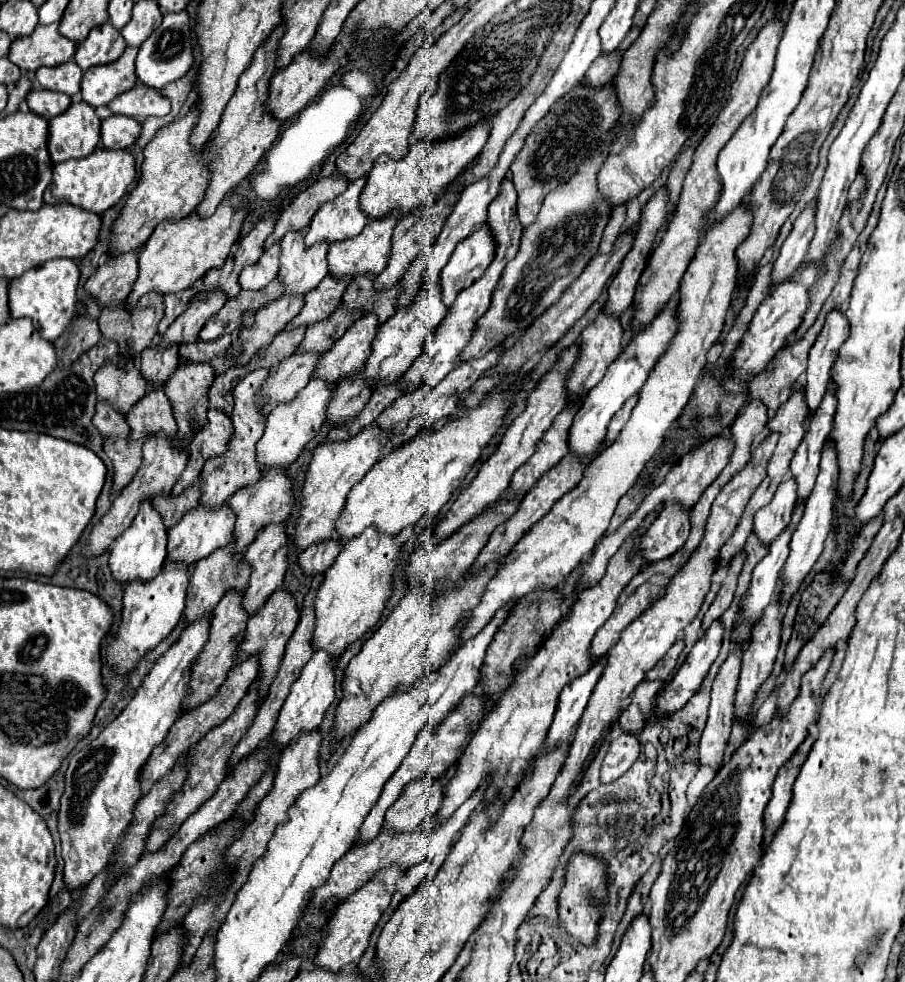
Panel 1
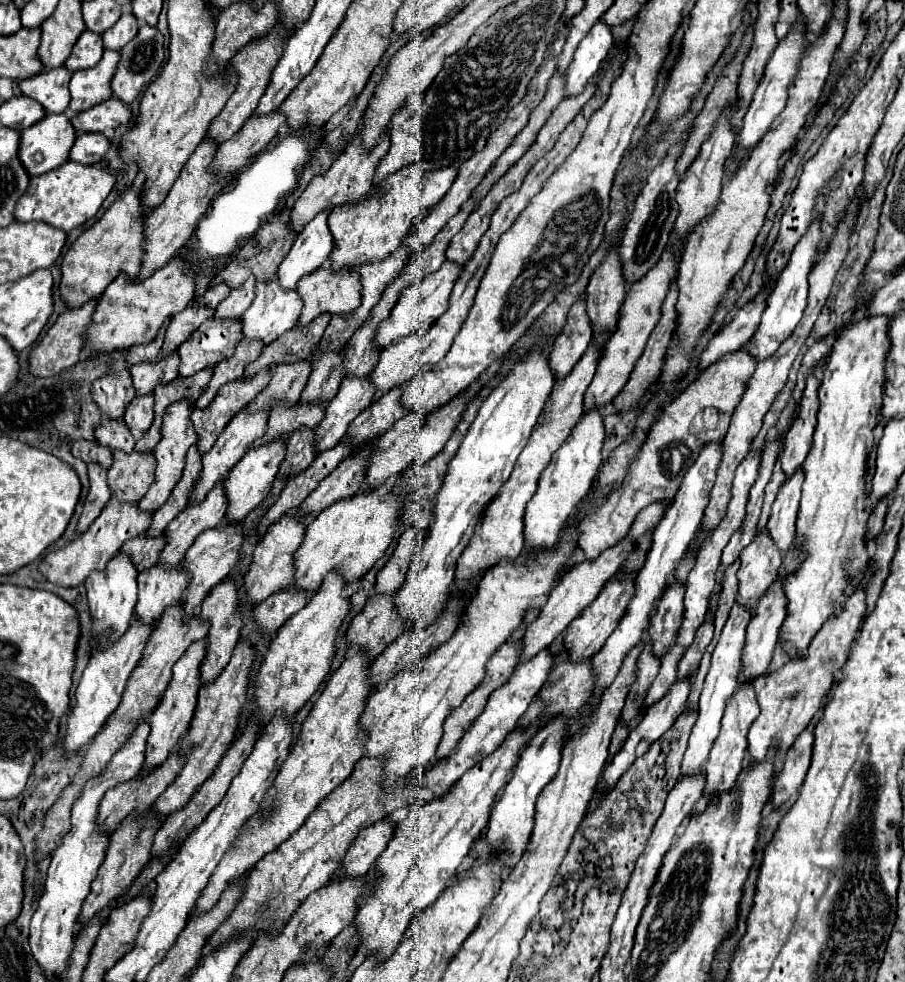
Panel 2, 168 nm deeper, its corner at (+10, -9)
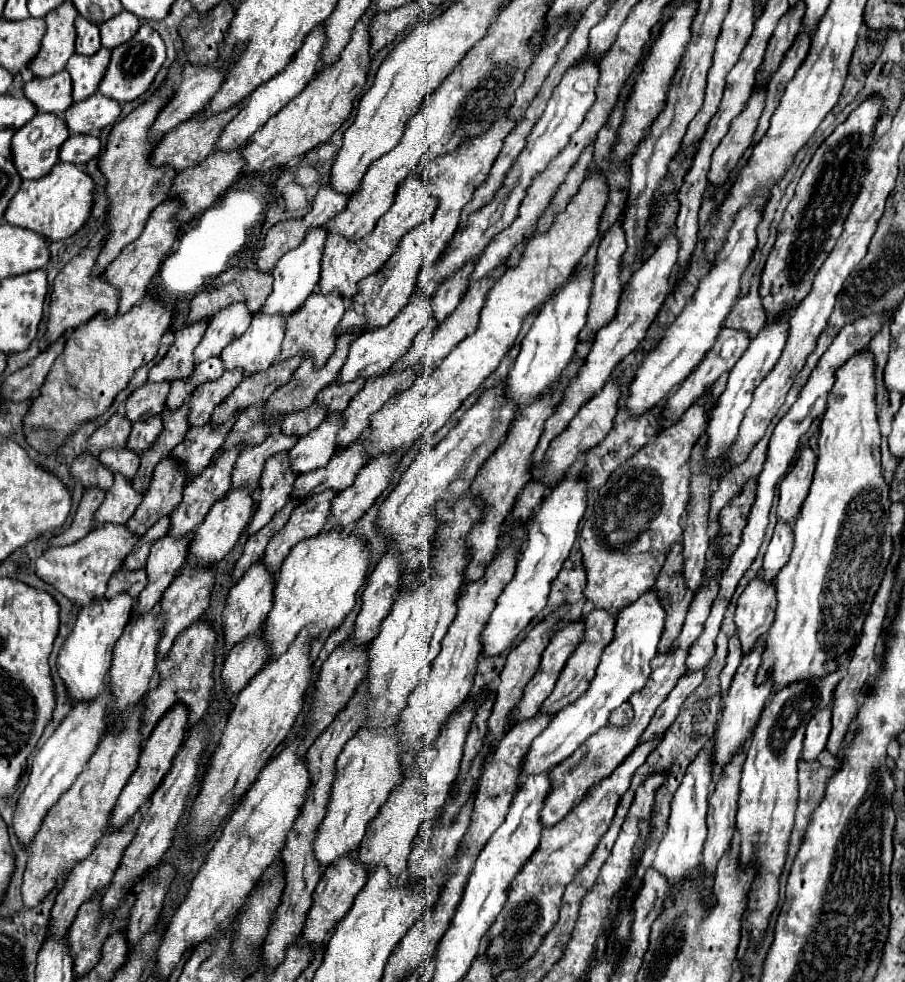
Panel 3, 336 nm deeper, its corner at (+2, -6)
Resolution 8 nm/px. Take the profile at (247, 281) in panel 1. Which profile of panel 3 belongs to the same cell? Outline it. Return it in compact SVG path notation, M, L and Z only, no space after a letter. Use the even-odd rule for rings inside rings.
M233 303L231 307L223 307L223 311L219 311L211 319L203 335L203 341L195 349L195 363L201 363L213 355L219 355L233 339L243 335L251 319L253 319L253 313L247 311L247 303Z

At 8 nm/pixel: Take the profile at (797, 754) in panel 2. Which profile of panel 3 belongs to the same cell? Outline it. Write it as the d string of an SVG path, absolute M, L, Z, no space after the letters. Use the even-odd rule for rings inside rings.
M821 709L807 723L807 733L803 743L803 761L807 763L817 761L817 755L825 749L829 731L831 731L831 709Z

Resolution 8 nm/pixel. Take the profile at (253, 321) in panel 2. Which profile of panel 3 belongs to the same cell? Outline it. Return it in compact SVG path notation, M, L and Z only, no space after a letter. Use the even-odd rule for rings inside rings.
M257 311L251 327L221 353L225 369L243 367L249 375L267 369L279 357L285 323L287 317L283 315L259 315Z

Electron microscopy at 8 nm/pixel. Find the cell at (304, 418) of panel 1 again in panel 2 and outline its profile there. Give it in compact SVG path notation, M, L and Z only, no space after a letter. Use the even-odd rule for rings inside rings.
M275 440L261 448L247 450L247 454L233 466L233 470L227 474L227 480L223 484L223 490L227 494L227 510L225 510L227 524L239 524L267 496L277 476L279 462L283 462L283 454L285 454L285 440Z

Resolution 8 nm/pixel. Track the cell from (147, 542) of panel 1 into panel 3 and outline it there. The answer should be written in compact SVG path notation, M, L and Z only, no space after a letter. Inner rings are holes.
M123 591L123 595L115 595L115 599L107 599L107 597L95 599L95 603L89 603L79 611L77 623L71 635L67 637L57 659L59 675L65 681L73 703L89 701L101 691L103 681L107 679L111 669L113 647L119 641L119 635L123 633L123 627L127 625L131 607L133 607L133 599L131 595L127 595L127 591Z

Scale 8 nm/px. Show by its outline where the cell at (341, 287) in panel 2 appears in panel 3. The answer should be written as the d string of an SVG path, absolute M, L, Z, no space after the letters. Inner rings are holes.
M313 291L307 301L303 303L303 307L299 307L299 311L291 313L287 317L287 333L285 333L285 341L283 341L283 349L281 355L277 357L277 361L287 359L297 355L299 351L303 351L307 357L313 357L317 367L325 365L325 361L329 359L329 355L335 349L335 325L339 325L339 319L343 319L343 311L347 301L339 299L339 295L319 295L317 291Z

